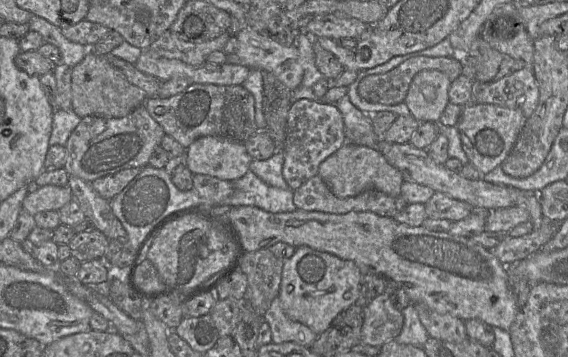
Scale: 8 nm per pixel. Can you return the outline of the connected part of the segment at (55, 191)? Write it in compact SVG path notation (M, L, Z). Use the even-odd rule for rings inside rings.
M56 185L34 186L26 195L22 209L34 216L43 211L58 211L72 200L72 191L68 185L64 187Z

